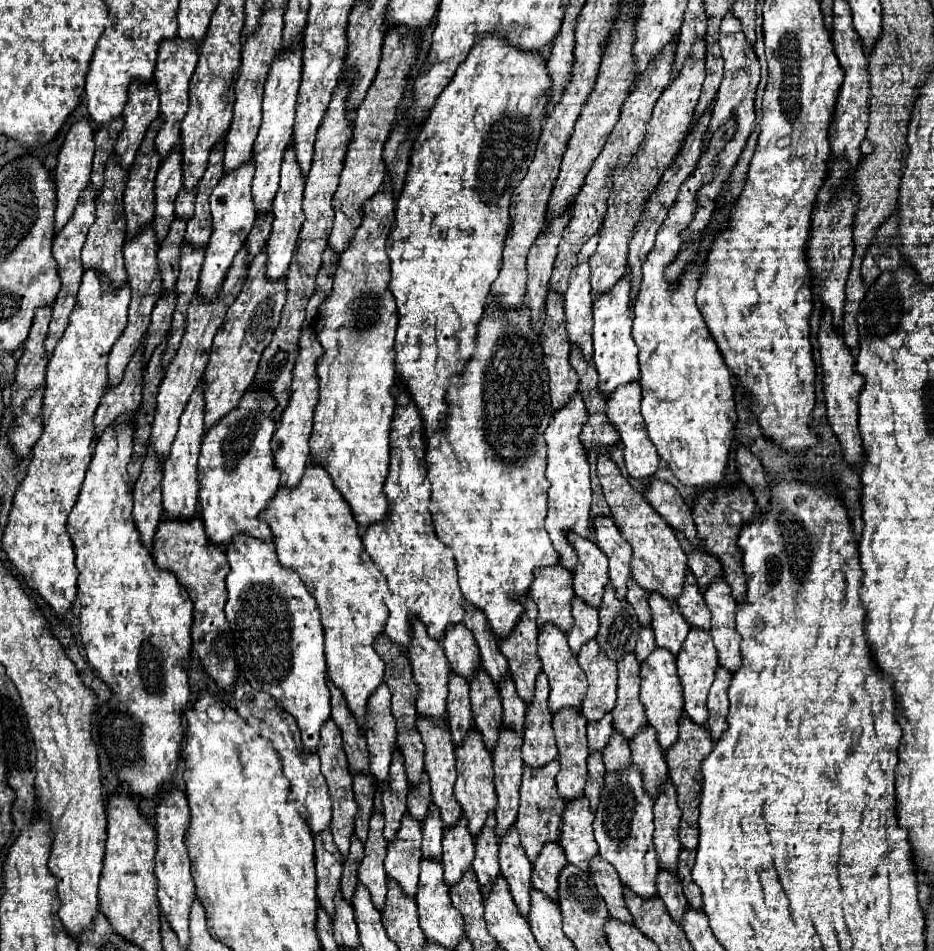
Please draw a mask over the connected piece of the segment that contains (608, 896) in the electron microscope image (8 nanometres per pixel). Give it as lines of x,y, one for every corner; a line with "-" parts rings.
595,856
589,862
589,876
595,882
597,892
603,896
611,918
617,918
617,920
621,920
625,924
633,922
631,914
629,914
629,910
625,906
623,884
621,884
619,874
615,872
615,868
611,868
611,864
607,864
601,856

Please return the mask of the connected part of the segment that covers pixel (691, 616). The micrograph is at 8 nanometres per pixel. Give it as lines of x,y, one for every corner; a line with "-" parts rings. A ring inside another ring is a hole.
687,572
687,576
685,576
683,592
677,598
677,604
679,604
685,620
691,626
697,626
701,630
709,630
711,628
711,612
705,606
703,594
701,594
701,590
697,586
697,580
695,580
695,576
691,572

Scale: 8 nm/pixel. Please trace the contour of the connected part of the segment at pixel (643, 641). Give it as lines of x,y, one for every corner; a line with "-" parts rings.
651,626
647,628
641,628
639,630
639,638
637,638
637,648
635,648
635,654
637,654
637,660
645,660
655,648
655,638
653,638
653,630

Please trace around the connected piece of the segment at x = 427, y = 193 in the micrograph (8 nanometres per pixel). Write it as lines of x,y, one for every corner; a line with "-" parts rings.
483,34
475,38
475,46
471,48
467,60
457,68
453,80
445,86
445,90
439,94
435,106
431,108
429,118
423,122
417,140
413,144
413,154
411,154
411,164
407,172
407,180
403,186
403,192
397,200
397,218
395,224
389,232
387,240
387,254
391,260
391,284
389,290
393,292
393,298
397,302
397,312
399,312
399,326
397,326
397,338
395,338
395,352
397,352
397,378
403,384
405,392
415,400
423,420
425,420
425,430
429,436
435,434
435,428
439,426
441,420
441,406
445,404
445,388
449,384
449,378
457,376
461,372
473,352
475,346
475,332
477,324
481,320
483,308
487,304
489,288
501,268
501,252
503,252
503,242
507,236
509,228
509,204
511,204
511,194
513,188
525,178
527,168
535,156
535,148
541,136
541,122
547,116
547,90
551,90
551,78
545,66
545,58
539,52
523,52
511,44
499,34

